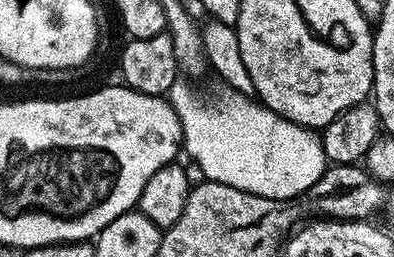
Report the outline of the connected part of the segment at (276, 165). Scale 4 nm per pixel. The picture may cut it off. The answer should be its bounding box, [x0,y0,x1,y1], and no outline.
[166,80,328,203]

